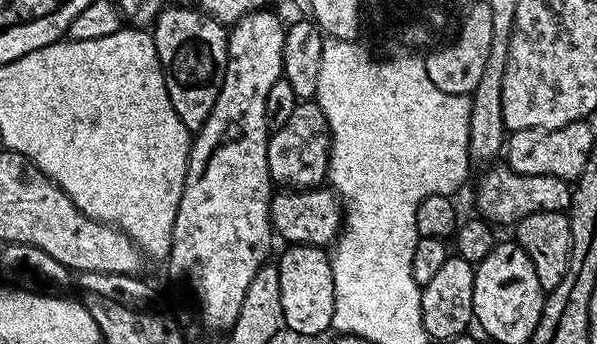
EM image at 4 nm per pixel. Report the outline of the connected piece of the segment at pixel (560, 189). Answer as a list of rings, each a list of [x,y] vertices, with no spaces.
[[[497,162],[486,168],[489,169],[486,170],[485,177],[477,184],[478,209],[476,208],[476,211],[494,225],[516,226],[520,220],[527,218],[527,214],[568,213],[569,205],[573,202],[573,190],[570,181],[547,174],[524,176],[511,170],[508,163],[505,162]]]

